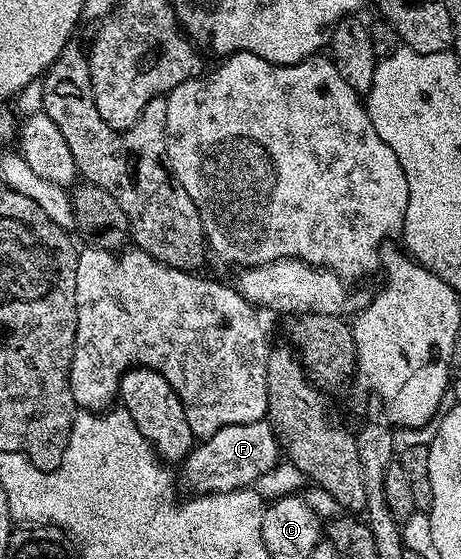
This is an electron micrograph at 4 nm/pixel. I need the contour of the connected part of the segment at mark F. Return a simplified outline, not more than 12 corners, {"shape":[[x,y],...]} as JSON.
{"shape":[[268,420],[220,427],[181,462],[194,495],[253,486],[279,463]]}

